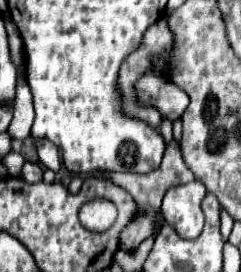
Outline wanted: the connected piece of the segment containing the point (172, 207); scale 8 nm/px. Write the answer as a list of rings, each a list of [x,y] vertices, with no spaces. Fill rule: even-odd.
[[[193,180],[183,186],[173,186],[163,198],[163,216],[183,238],[197,238],[203,230],[201,200],[205,186]]]

